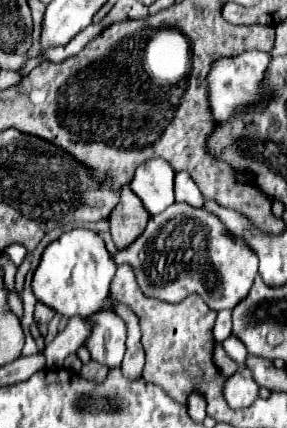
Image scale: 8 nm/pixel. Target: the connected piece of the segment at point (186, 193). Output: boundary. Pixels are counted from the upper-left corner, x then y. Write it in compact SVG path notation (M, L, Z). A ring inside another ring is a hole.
M180 171L176 175L176 201L188 203L192 207L202 207L204 205L204 195L200 193L200 189L192 181L192 177L184 171Z

